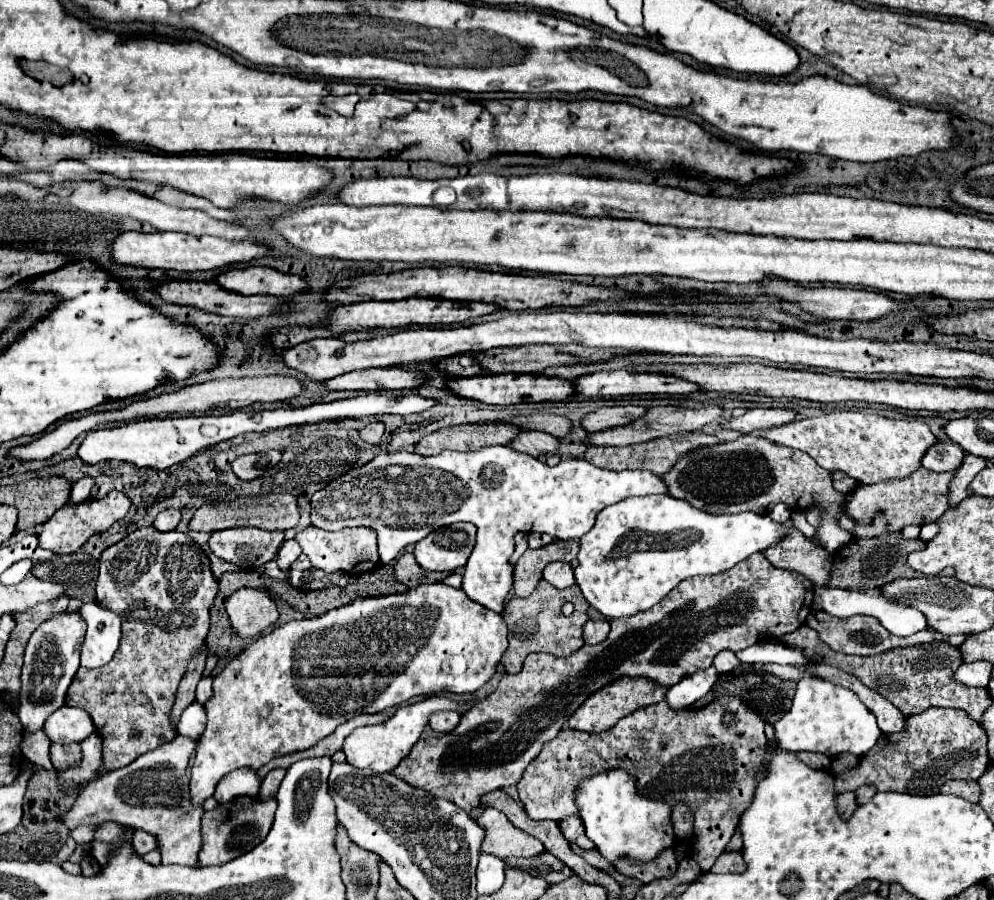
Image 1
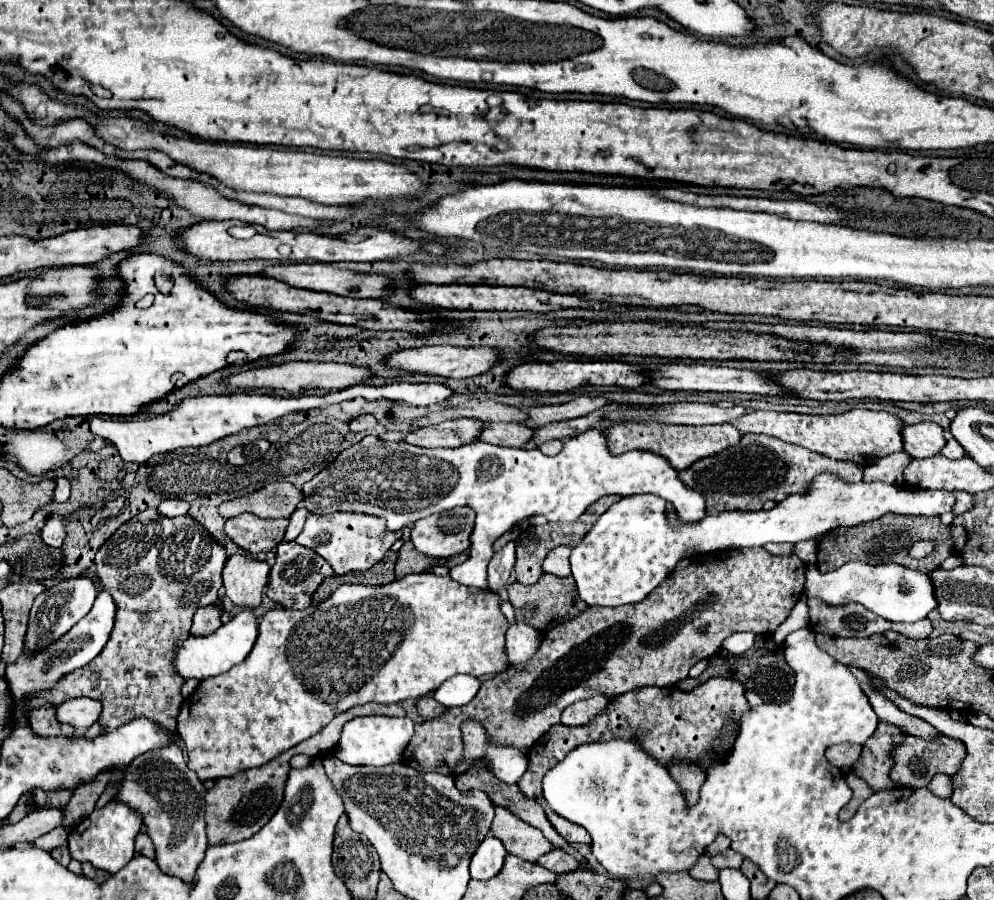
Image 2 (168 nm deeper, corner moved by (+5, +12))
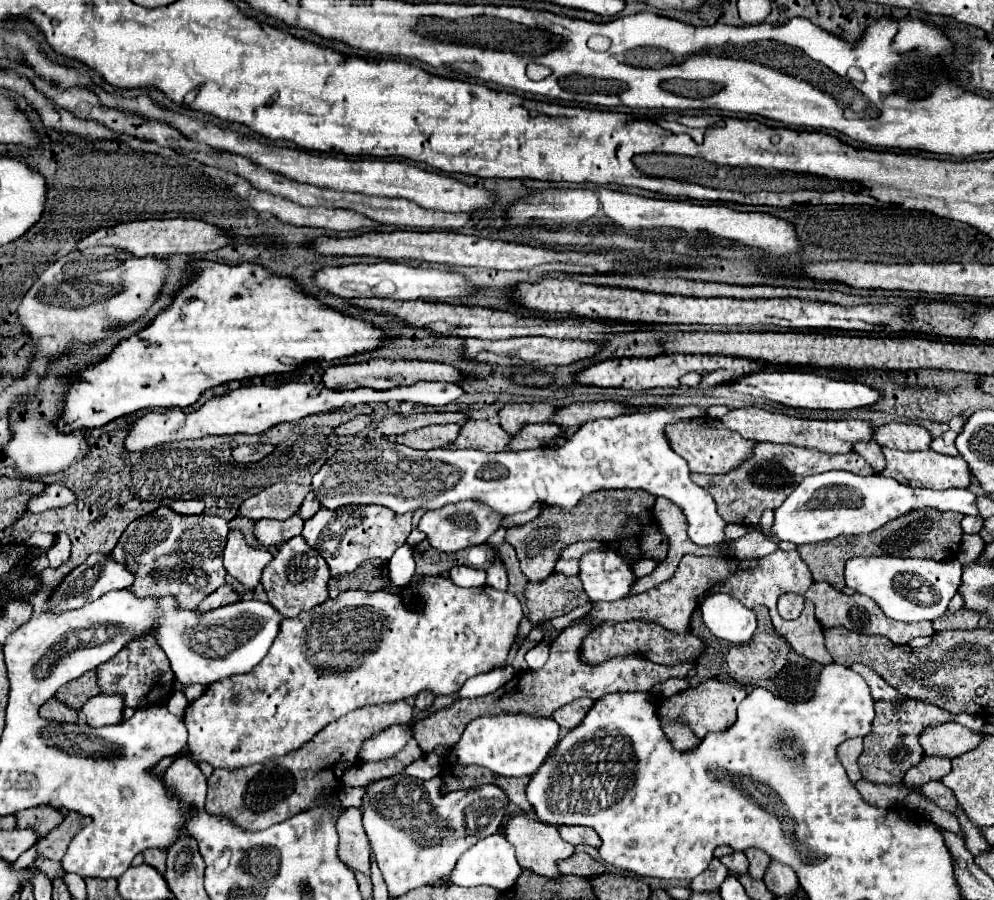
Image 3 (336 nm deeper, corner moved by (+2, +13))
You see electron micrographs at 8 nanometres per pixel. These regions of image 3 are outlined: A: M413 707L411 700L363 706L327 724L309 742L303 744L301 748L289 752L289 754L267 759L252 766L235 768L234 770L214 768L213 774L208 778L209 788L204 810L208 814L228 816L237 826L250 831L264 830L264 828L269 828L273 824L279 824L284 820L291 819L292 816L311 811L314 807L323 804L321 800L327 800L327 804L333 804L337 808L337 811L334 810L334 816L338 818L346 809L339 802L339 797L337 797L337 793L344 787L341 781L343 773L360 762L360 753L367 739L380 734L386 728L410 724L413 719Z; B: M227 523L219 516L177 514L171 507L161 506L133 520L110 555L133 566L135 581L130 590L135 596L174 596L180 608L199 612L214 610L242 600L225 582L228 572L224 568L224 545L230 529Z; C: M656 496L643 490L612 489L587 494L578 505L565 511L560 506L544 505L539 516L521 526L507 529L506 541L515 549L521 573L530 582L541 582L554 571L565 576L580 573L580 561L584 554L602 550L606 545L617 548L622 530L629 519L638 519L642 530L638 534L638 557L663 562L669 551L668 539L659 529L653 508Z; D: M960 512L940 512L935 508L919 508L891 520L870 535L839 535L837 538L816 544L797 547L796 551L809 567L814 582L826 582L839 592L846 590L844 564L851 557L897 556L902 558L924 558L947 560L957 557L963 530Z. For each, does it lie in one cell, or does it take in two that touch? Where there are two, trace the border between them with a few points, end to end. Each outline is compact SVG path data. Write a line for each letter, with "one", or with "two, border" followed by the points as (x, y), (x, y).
A: one
B: two, border (225, 584), (223, 583), (209, 593), (198, 604), (198, 609)
C: two, border (604, 546), (595, 539), (575, 541), (561, 552), (555, 562), (555, 570)
D: one

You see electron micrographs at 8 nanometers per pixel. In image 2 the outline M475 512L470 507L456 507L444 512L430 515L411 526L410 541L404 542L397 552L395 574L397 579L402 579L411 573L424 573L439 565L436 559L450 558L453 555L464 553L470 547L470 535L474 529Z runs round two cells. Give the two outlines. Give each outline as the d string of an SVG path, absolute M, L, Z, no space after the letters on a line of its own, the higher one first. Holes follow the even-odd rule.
M456 507L430 515L411 526L410 542L416 552L431 558L450 558L470 547L475 512L470 507Z
M410 541L404 542L397 552L395 563L395 574L397 579L402 579L411 573L424 573L430 571L435 565L439 565L436 559L430 559L420 552L416 552L414 544Z

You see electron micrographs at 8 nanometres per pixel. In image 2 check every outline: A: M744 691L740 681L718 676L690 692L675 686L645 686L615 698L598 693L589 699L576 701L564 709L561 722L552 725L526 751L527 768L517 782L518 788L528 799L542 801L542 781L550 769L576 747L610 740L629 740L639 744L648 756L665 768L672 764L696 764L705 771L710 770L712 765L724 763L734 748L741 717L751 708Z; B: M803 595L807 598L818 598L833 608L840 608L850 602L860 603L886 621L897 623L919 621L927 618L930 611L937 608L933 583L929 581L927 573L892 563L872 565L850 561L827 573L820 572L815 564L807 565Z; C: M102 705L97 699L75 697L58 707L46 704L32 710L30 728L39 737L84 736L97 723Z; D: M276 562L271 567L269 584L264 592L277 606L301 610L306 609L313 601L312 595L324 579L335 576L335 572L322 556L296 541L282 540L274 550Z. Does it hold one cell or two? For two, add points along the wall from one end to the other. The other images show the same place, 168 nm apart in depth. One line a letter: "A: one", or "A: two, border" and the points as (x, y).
A: two, border (611, 698), (604, 710), (585, 724), (570, 726), (560, 722)
B: one
C: two, border (56, 708), (54, 711), (55, 718), (59, 722), (69, 724), (76, 734)
D: one

